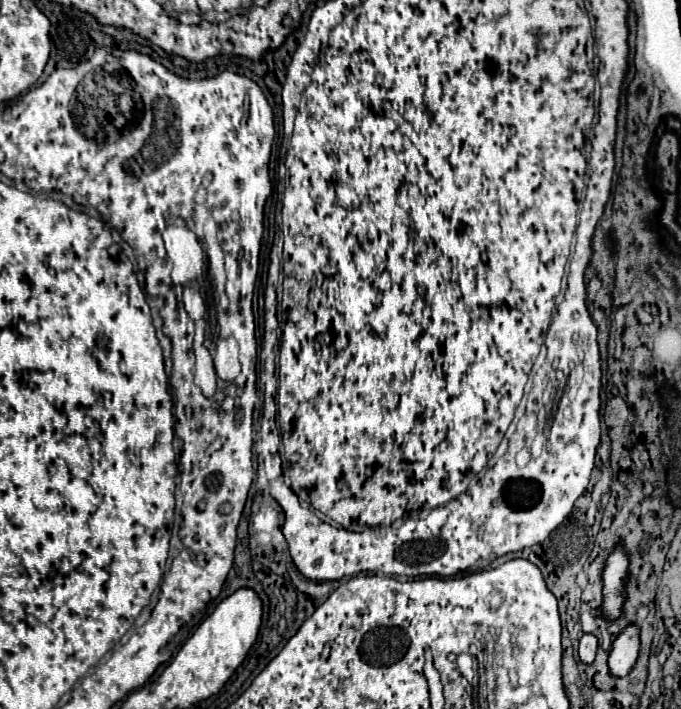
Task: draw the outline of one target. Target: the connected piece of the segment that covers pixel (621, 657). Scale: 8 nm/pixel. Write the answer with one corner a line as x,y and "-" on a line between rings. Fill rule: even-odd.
638,623
626,625
614,639
608,653
608,671
612,677
626,677
640,653
640,627

